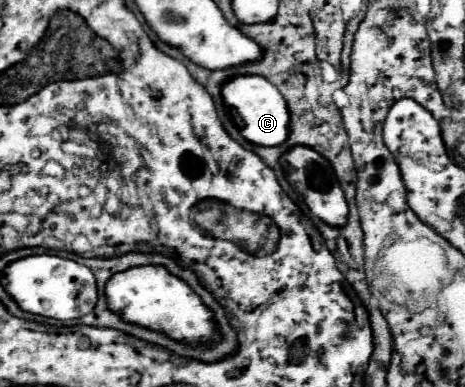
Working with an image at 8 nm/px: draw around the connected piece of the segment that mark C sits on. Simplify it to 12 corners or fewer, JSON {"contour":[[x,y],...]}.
{"contour":[[235,76],[221,88],[241,136],[281,146],[289,110],[263,76]]}

